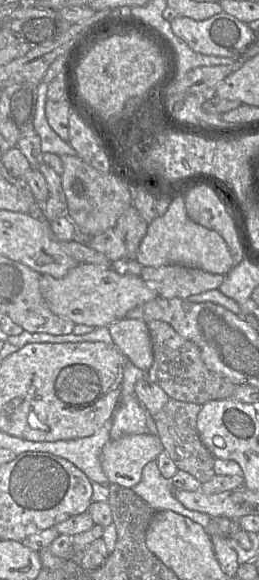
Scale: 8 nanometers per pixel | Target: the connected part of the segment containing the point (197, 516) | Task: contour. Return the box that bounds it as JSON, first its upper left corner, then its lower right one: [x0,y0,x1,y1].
[132,461,212,529]

